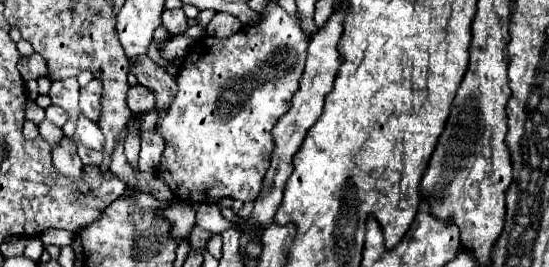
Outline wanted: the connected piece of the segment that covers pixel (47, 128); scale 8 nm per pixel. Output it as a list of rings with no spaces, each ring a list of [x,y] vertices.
[[[47,118],[39,124],[39,134],[41,134],[41,138],[45,138],[49,144],[57,144],[59,138],[63,136],[61,128],[57,128],[55,124],[51,124]]]

